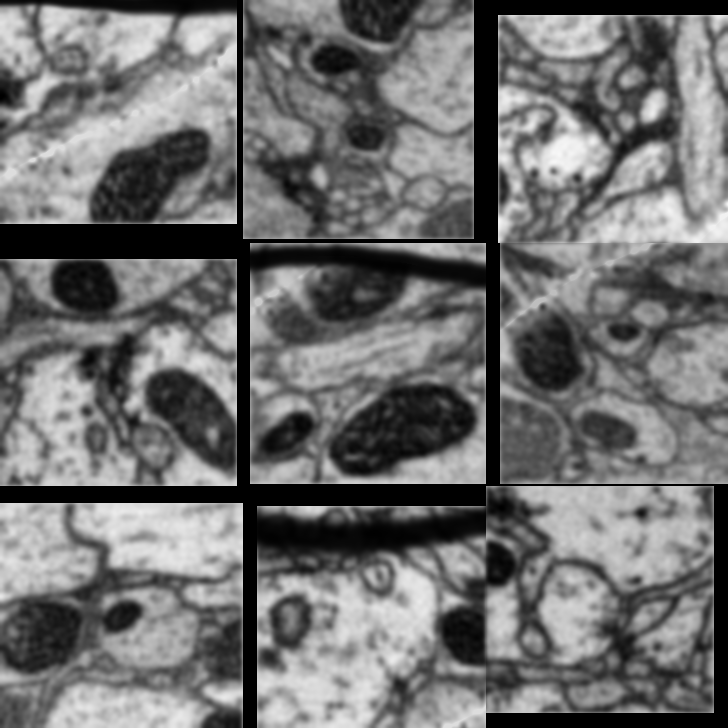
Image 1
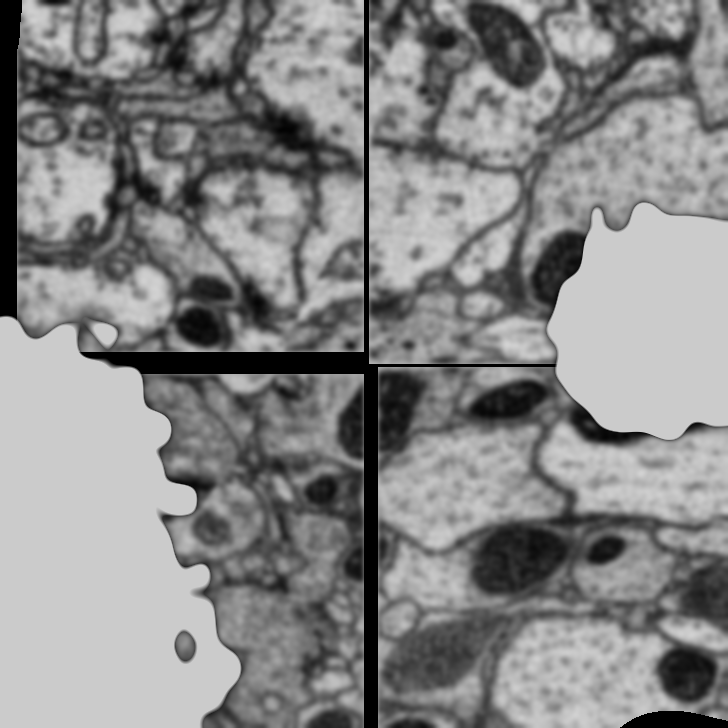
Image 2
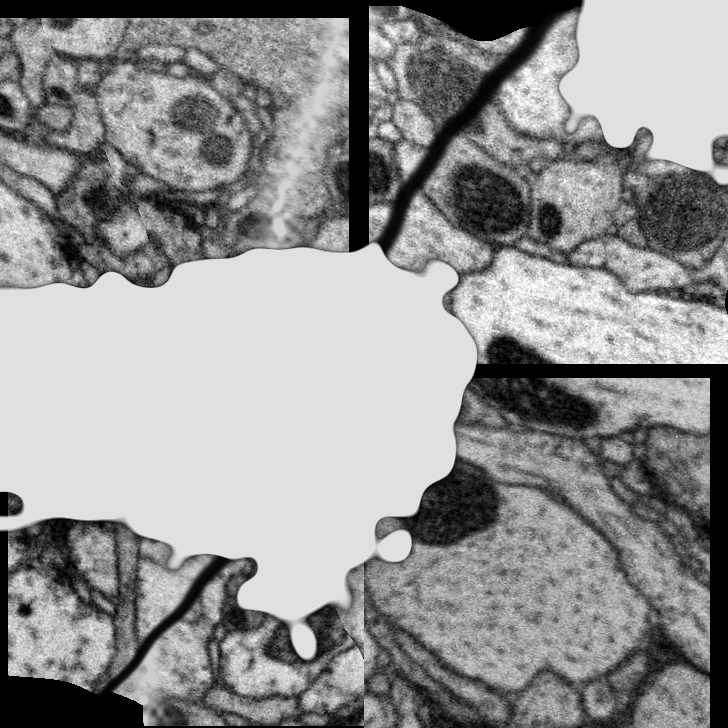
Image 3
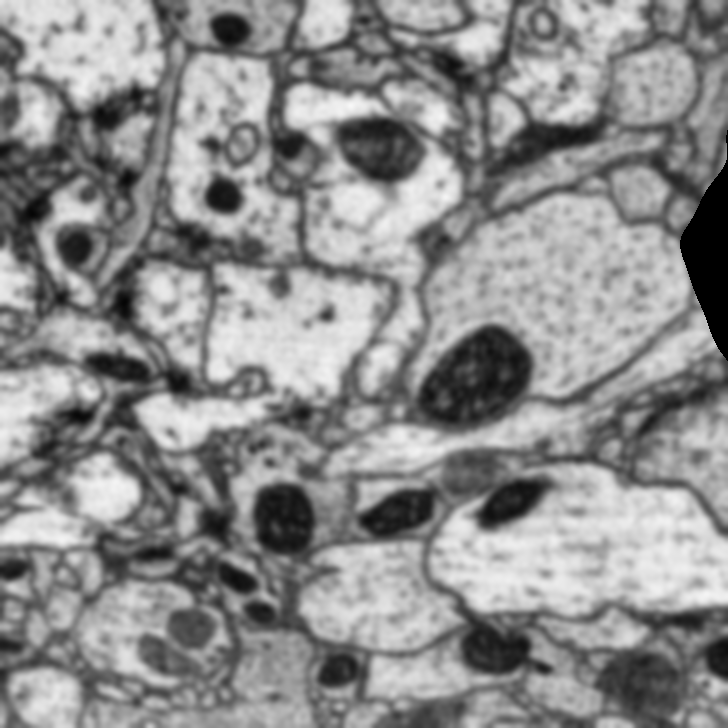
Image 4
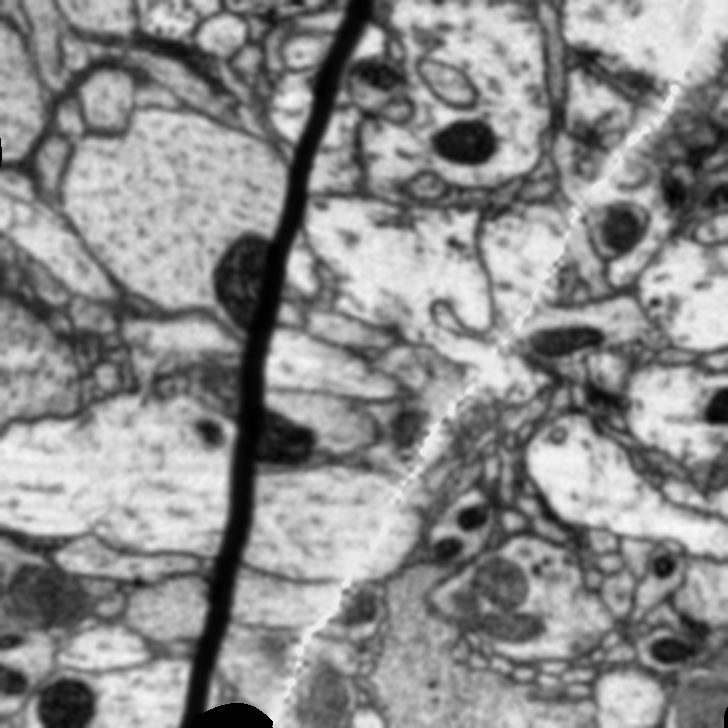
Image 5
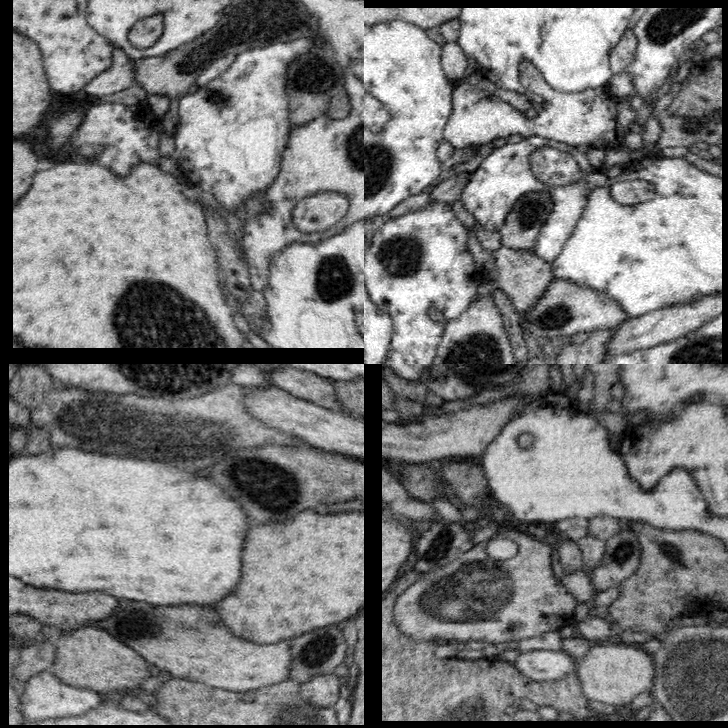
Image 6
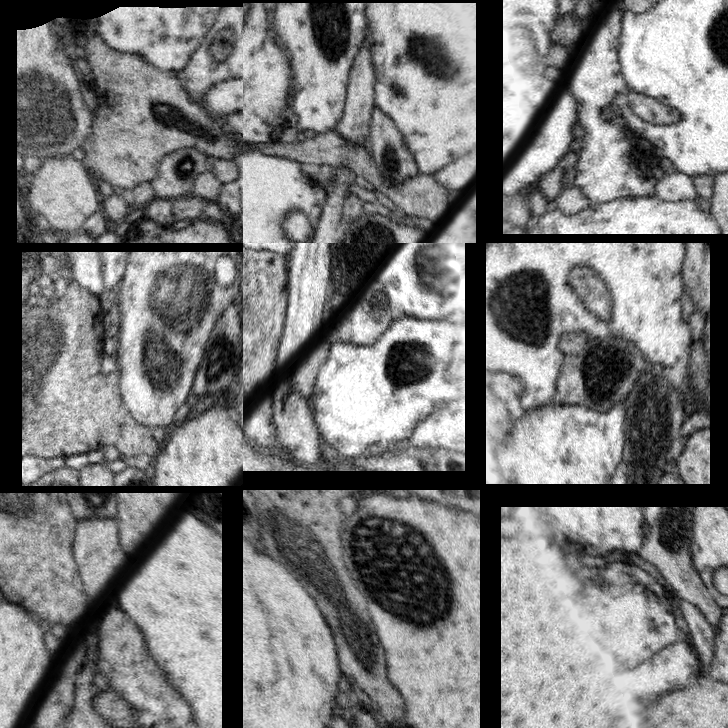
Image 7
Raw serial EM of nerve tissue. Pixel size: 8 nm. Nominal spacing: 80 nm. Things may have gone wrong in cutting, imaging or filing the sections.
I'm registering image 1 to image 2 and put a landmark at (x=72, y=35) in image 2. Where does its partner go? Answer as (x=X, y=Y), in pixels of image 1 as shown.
(x=511, y=618)

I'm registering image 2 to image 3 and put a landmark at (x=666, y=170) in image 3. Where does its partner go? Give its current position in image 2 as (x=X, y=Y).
(x=694, y=617)

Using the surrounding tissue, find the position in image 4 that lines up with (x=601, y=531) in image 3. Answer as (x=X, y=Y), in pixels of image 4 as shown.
(x=625, y=362)

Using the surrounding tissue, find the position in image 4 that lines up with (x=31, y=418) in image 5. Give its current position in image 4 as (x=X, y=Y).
(x=671, y=489)

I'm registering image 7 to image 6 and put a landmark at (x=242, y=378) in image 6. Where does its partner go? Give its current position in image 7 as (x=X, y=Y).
(x=349, y=508)

